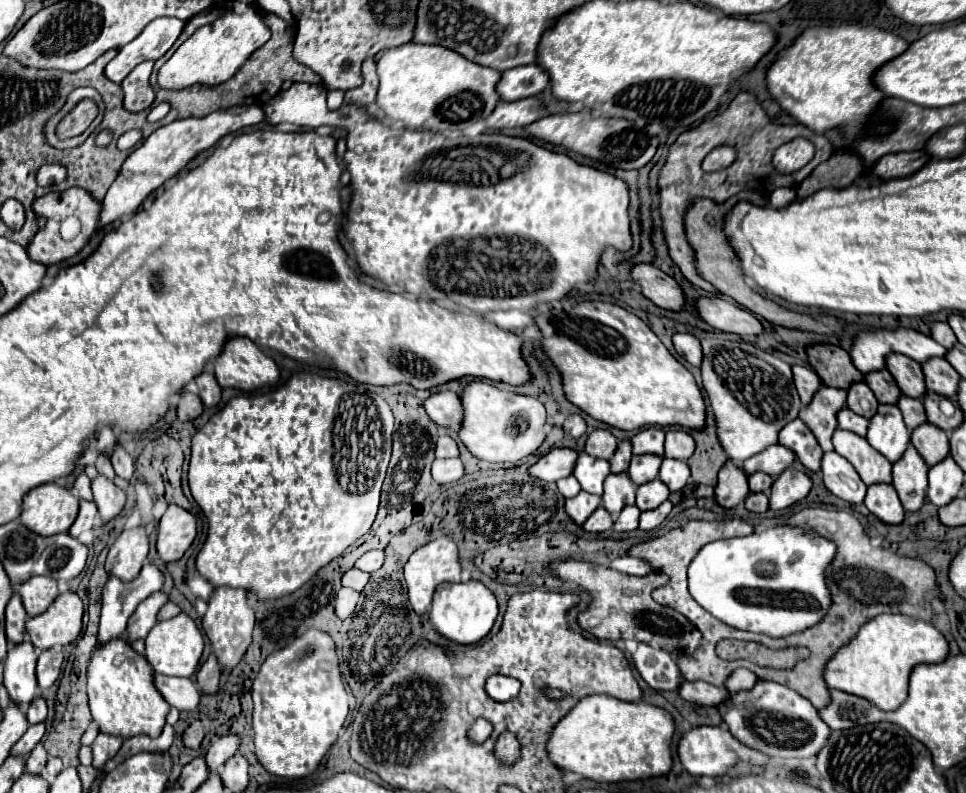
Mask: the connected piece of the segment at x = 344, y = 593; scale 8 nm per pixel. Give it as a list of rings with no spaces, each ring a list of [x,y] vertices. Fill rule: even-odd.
[[[339,589],[337,593],[337,601],[335,601],[335,615],[339,619],[347,619],[353,615],[355,611],[355,605],[357,605],[357,599],[359,599],[359,593],[353,591],[353,589]]]

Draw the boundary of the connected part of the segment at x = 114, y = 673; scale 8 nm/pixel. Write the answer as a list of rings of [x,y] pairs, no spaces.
[[[123,639],[111,641],[93,651],[87,671],[87,693],[93,721],[99,727],[99,733],[115,735],[115,737],[159,737],[163,731],[165,717],[169,713],[167,701],[159,695],[153,685],[153,673],[145,657],[137,655]]]

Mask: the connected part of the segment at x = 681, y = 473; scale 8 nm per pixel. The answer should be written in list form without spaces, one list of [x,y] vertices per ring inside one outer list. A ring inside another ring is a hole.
[[[663,459],[661,469],[659,469],[659,479],[671,489],[671,491],[679,491],[687,485],[689,481],[689,465],[683,461],[675,461],[675,459]]]

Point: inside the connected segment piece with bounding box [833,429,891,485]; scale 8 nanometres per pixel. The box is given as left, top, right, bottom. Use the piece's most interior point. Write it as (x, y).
(873, 468)

